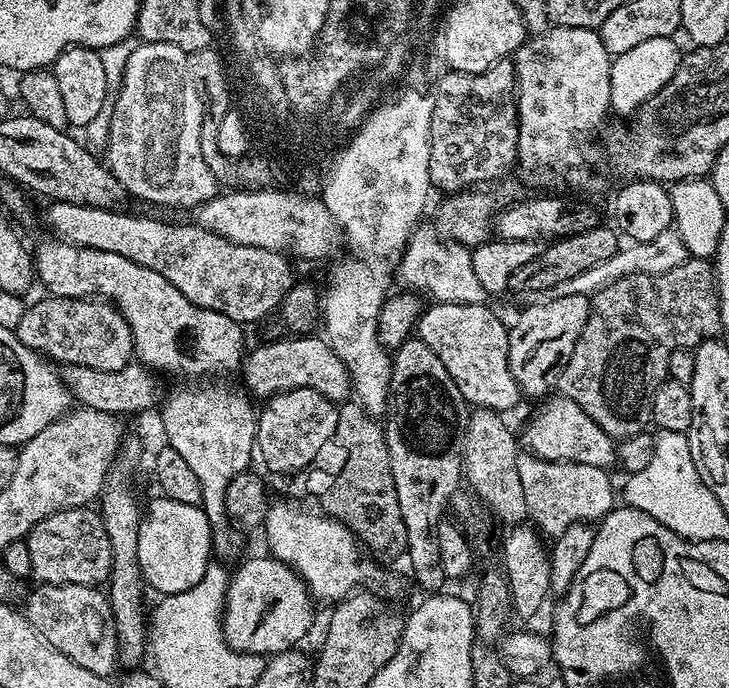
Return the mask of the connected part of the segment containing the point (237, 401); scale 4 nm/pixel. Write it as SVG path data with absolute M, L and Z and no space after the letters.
M216 380L212 388L180 388L177 392L172 392L168 396L168 401L159 409L160 424L164 427L164 432L168 435L167 447L178 450L182 454L182 459L190 465L190 470L198 477L198 483L202 486L203 510L206 518L212 527L212 550L221 561L229 562L240 552L241 533L234 527L233 521L228 518L226 510L226 486L238 478L238 474L249 471L248 464L254 460L256 447L256 422L258 419L257 405L252 405L247 391L235 388L232 384L227 384L224 380Z

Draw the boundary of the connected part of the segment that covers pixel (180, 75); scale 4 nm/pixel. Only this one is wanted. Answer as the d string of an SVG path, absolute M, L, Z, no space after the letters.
M150 42L149 44L137 43L137 48L129 51L129 61L126 62L124 78L120 84L119 91L115 93L113 117L110 119L109 140L106 145L106 163L108 169L114 174L114 178L120 180L125 193L129 197L137 196L140 200L149 200L152 204L165 204L168 208L189 208L195 210L207 200L212 200L218 194L218 181L216 176L206 166L206 158L202 158L202 118L204 117L204 104L200 101L200 90L197 88L194 78L190 74L188 65L188 53L182 51L178 46L170 46L170 42Z

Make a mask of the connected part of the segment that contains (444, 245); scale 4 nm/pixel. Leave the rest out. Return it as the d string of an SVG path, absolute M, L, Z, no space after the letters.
M417 227L408 239L408 246L404 249L398 265L399 283L401 280L405 289L415 290L421 297L438 304L485 303L486 293L482 282L478 282L474 275L471 251L462 244L437 238L431 227L424 227Z

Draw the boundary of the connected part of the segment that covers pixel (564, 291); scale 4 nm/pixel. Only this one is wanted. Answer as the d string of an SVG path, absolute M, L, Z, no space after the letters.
M675 227L666 229L658 238L650 238L650 242L629 243L621 247L614 258L606 258L606 262L598 262L598 266L590 266L590 270L582 270L582 274L574 274L566 282L558 282L558 286L550 286L545 292L539 293L539 302L554 302L554 298L566 298L570 294L582 294L589 298L601 292L606 286L618 282L627 276L657 276L666 274L678 266L682 266L685 260L689 259L688 248L682 242L682 238L676 232Z

